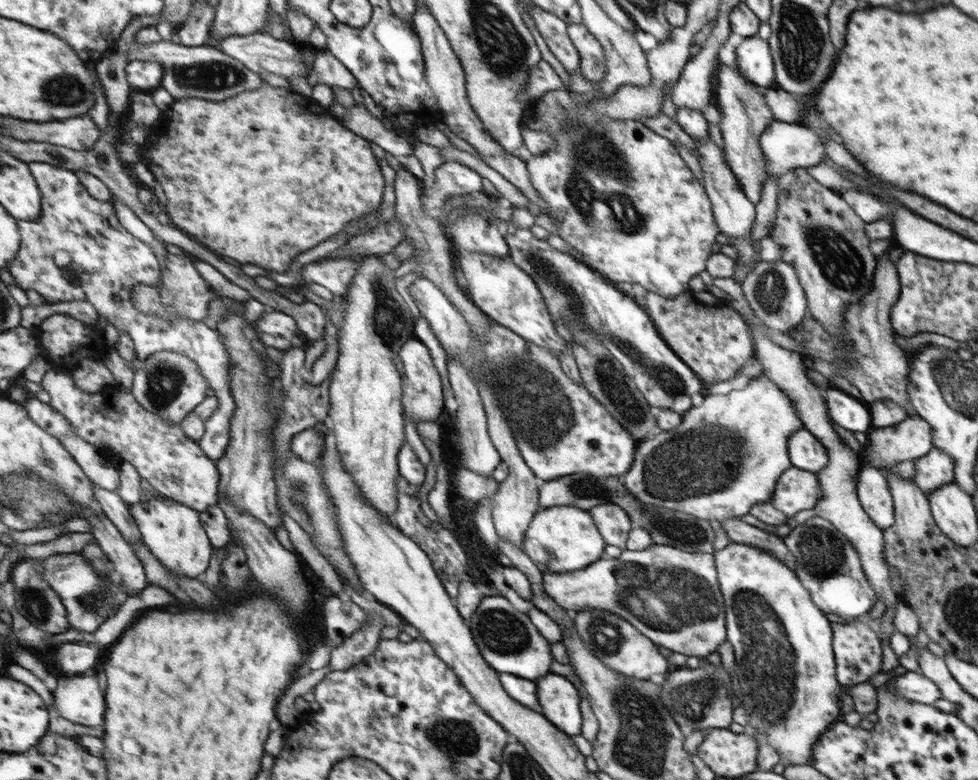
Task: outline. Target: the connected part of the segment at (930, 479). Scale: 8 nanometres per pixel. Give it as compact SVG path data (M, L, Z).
M933 447L928 455L914 460L915 476L912 480L927 494L952 483L956 471L956 461L944 449Z

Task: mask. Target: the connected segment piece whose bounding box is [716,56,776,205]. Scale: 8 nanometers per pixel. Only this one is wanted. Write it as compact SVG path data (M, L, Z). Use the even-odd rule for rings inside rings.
M718 56L718 87L716 96L716 107L720 111L720 130L724 140L725 160L736 178L740 180L744 194L755 205L760 202L762 184L766 180L766 163L764 150L761 149L761 136L773 122L776 121L770 107L766 106L765 92L752 82L749 82L740 68L734 64L720 62Z

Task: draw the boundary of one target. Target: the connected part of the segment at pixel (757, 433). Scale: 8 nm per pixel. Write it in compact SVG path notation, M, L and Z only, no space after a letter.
M762 374L750 379L740 390L734 389L725 395L707 394L697 409L688 416L684 414L680 426L658 430L643 439L641 447L637 448L637 460L620 480L647 506L666 508L710 522L745 516L754 506L773 499L782 473L793 466L789 459L789 436L802 428L805 423L798 416L790 395Z

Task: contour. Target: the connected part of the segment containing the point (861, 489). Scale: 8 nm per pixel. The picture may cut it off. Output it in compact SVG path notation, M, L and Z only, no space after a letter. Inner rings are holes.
M863 463L858 471L857 498L862 509L882 530L893 527L895 510L892 508L891 490L884 474L874 467L874 463Z

